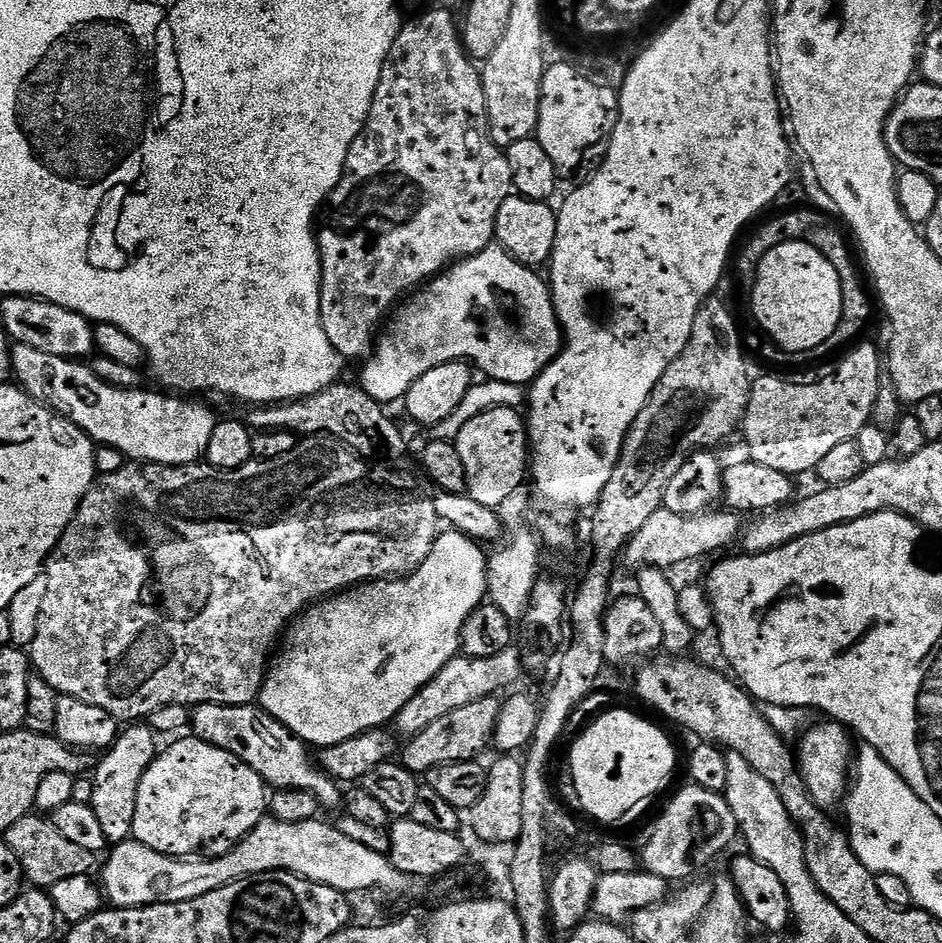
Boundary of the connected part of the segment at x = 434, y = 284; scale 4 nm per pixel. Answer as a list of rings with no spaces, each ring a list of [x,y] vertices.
[[[489,246],[476,256],[463,257],[451,265],[447,274],[429,279],[423,291],[416,295],[408,298],[413,300],[405,299],[395,309],[396,317],[388,333],[375,341],[374,351],[367,357],[368,365],[360,376],[359,383],[364,392],[379,404],[388,406],[391,400],[403,401],[410,386],[422,378],[426,370],[451,360],[471,362],[477,369],[484,368],[485,377],[528,386],[552,362],[562,347],[560,320],[552,305],[551,287],[539,271],[518,263],[505,248]]]

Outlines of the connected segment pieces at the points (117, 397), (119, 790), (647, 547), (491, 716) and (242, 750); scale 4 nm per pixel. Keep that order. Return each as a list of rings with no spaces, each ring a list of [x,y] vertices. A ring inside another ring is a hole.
[[[16,344],[12,349],[12,371],[19,387],[32,399],[73,420],[97,445],[117,448],[132,462],[150,464],[195,464],[207,453],[210,446],[210,434],[214,434],[217,417],[212,417],[208,408],[200,404],[191,404],[191,399],[163,391],[144,392],[130,388],[115,388],[93,374],[87,363],[58,358],[42,350],[34,350],[25,344]]]
[[[128,726],[119,733],[112,747],[103,753],[96,774],[91,777],[93,782],[94,814],[98,814],[98,823],[102,826],[102,834],[106,834],[109,845],[115,846],[129,839],[134,826],[134,806],[138,802],[138,786],[142,776],[152,765],[158,755],[156,748],[157,733],[148,726]]]
[[[660,508],[634,534],[626,549],[626,560],[635,566],[647,566],[650,568],[662,568],[672,570],[675,564],[684,564],[687,560],[696,560],[699,556],[708,556],[711,552],[716,552],[719,548],[724,548],[727,544],[737,543],[742,532],[741,517],[737,513],[729,510],[705,510],[699,515],[684,516],[674,514],[667,508]]]
[[[495,695],[482,698],[478,702],[470,702],[458,710],[450,710],[450,714],[438,718],[438,722],[430,722],[426,730],[411,737],[404,748],[402,763],[408,772],[426,774],[434,766],[442,766],[450,762],[476,760],[479,752],[489,750],[493,743],[496,723],[499,721],[501,701]]]
[[[197,704],[190,712],[190,732],[197,740],[218,746],[234,754],[250,766],[264,780],[265,785],[281,790],[293,788],[314,794],[325,809],[339,805],[342,788],[333,780],[310,753],[309,745],[300,740],[286,726],[252,704]],[[273,784],[273,785],[272,785]],[[341,788],[341,792],[340,792]]]

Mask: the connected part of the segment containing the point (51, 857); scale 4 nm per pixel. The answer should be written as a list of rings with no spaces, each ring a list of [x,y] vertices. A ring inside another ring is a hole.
[[[29,814],[18,818],[18,822],[14,822],[14,826],[10,826],[4,831],[2,838],[8,843],[10,850],[14,850],[14,854],[24,871],[25,881],[37,889],[51,890],[54,882],[63,882],[65,878],[87,876],[93,871],[91,868],[94,854],[90,850],[82,850],[82,846],[70,842],[70,838],[65,838],[62,832],[52,824],[51,819],[45,818],[43,815]]]

